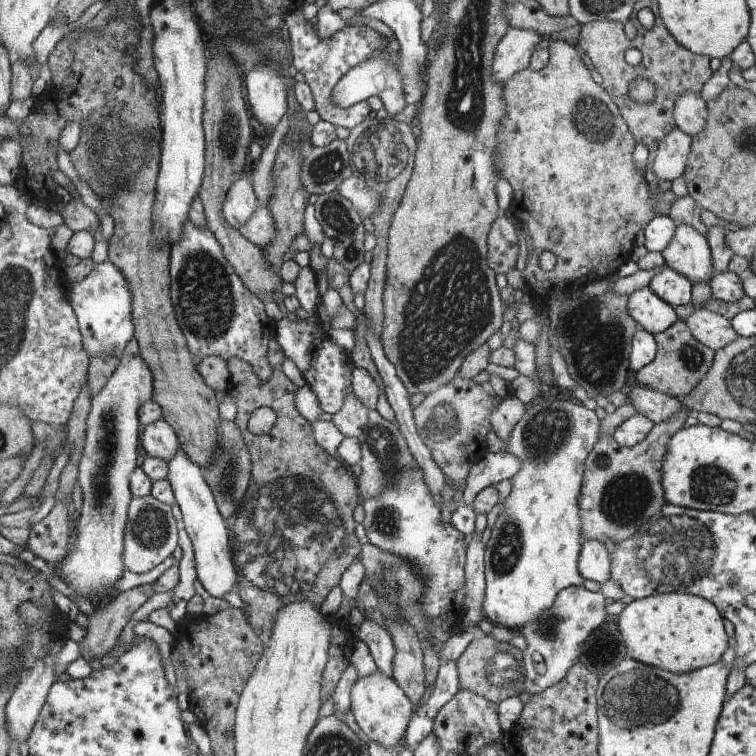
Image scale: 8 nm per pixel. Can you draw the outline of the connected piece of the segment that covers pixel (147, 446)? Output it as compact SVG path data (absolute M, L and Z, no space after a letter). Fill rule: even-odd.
M162 418L146 425L145 431L142 432L142 446L148 456L168 462L181 448L181 442L173 426Z

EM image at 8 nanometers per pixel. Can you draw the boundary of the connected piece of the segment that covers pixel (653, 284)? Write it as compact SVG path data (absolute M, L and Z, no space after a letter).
M664 268L660 274L654 276L650 281L649 287L662 300L668 301L671 305L680 306L690 302L692 282L690 282L689 277L673 268Z

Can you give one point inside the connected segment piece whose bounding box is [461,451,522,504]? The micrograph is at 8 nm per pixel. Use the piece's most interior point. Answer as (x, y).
(493, 467)

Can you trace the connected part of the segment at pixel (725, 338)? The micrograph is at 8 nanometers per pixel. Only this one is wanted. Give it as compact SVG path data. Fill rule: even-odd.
M707 309L694 310L685 322L693 335L715 352L728 347L740 336L733 327L732 320Z

